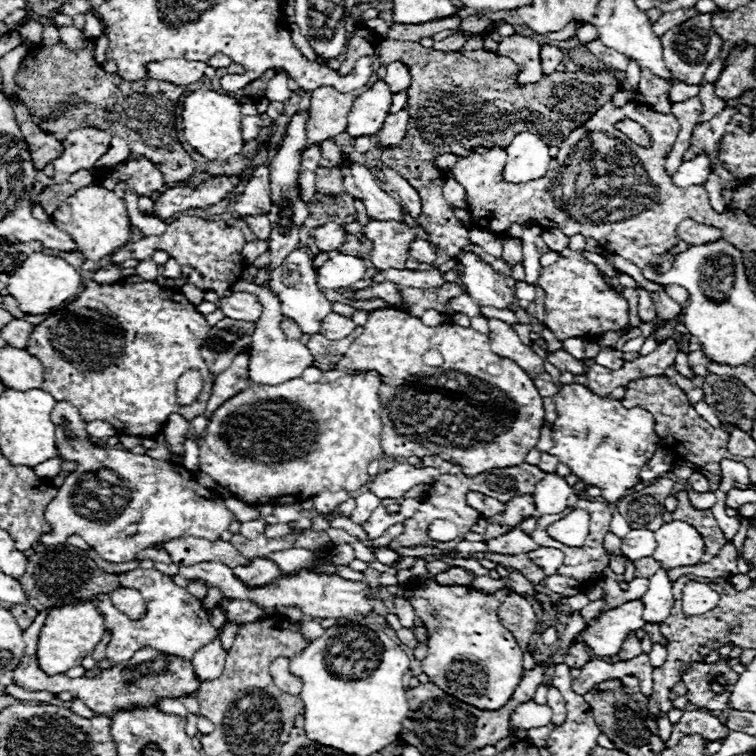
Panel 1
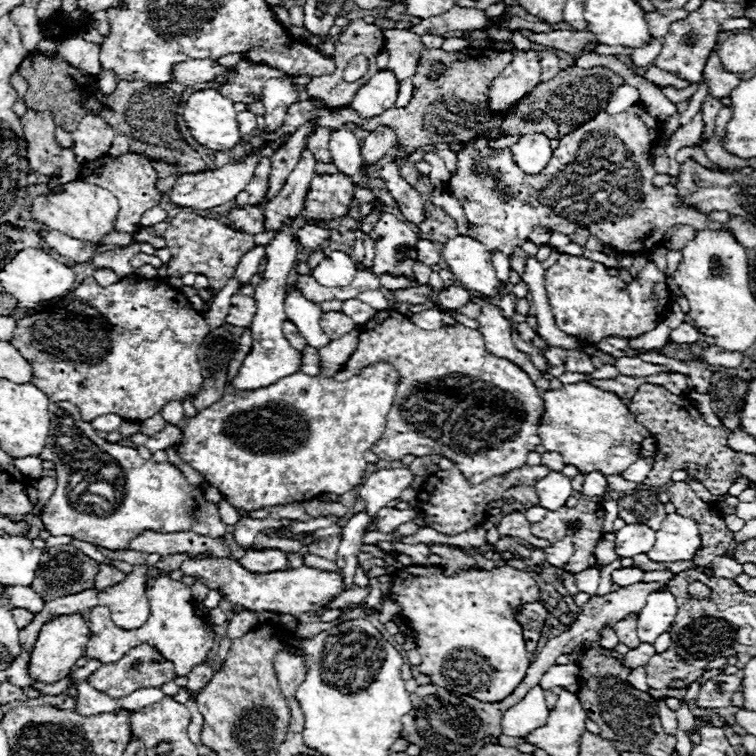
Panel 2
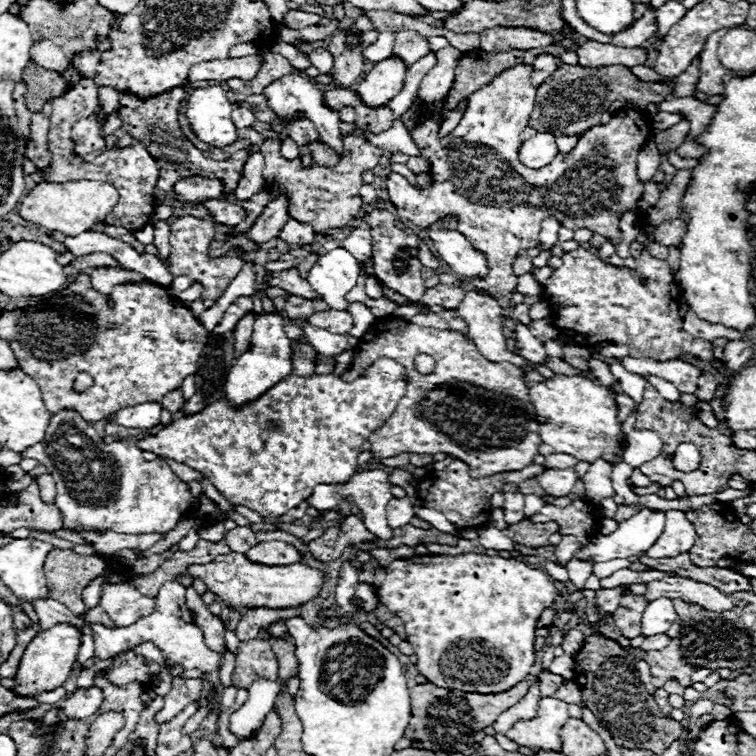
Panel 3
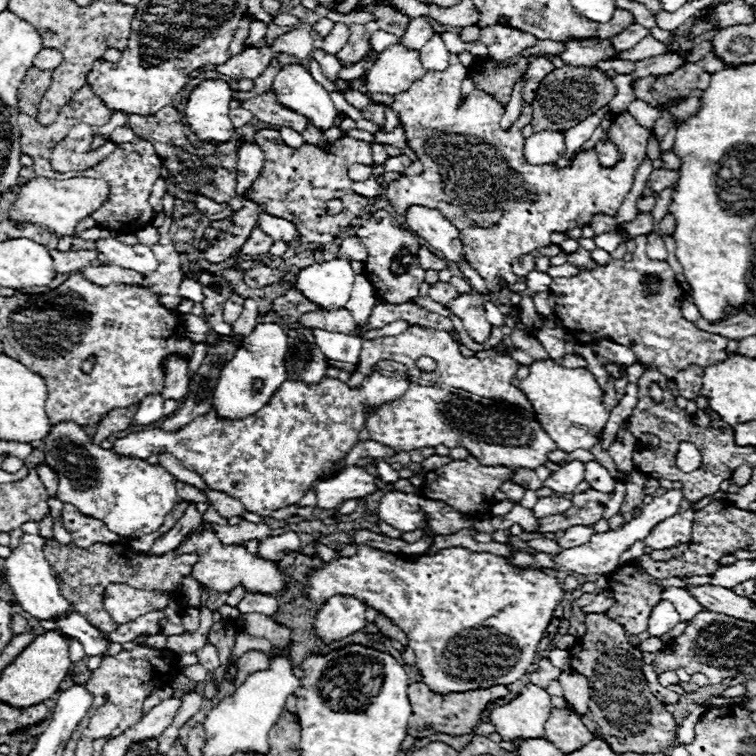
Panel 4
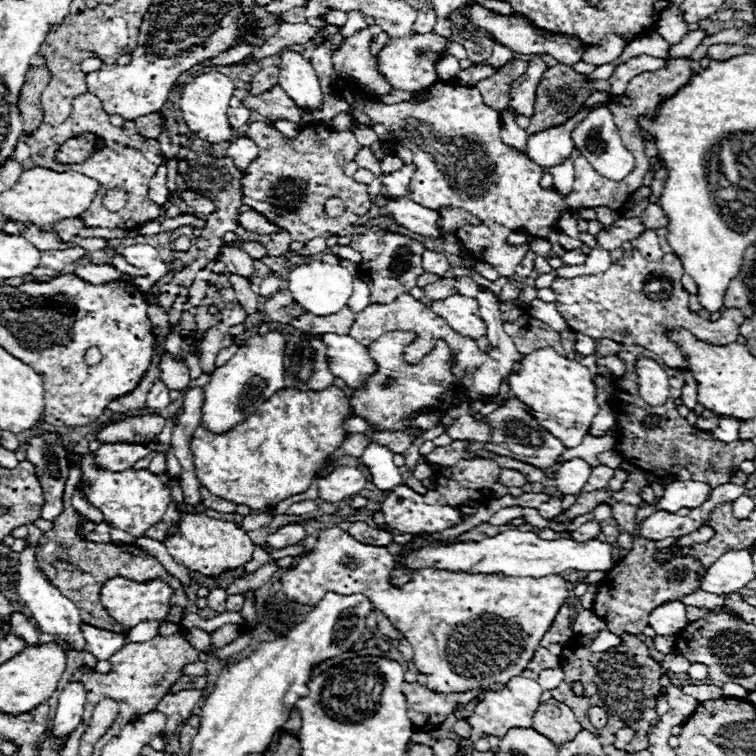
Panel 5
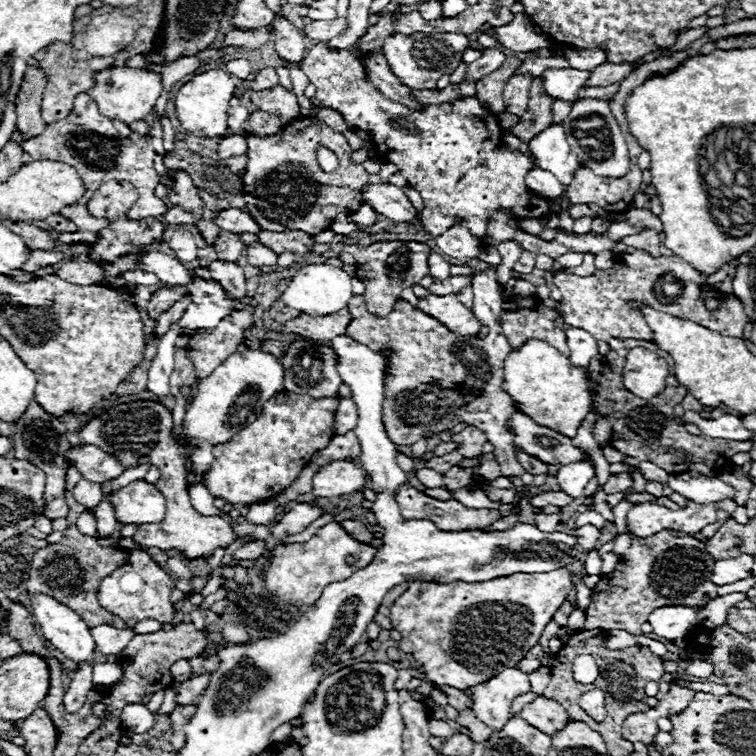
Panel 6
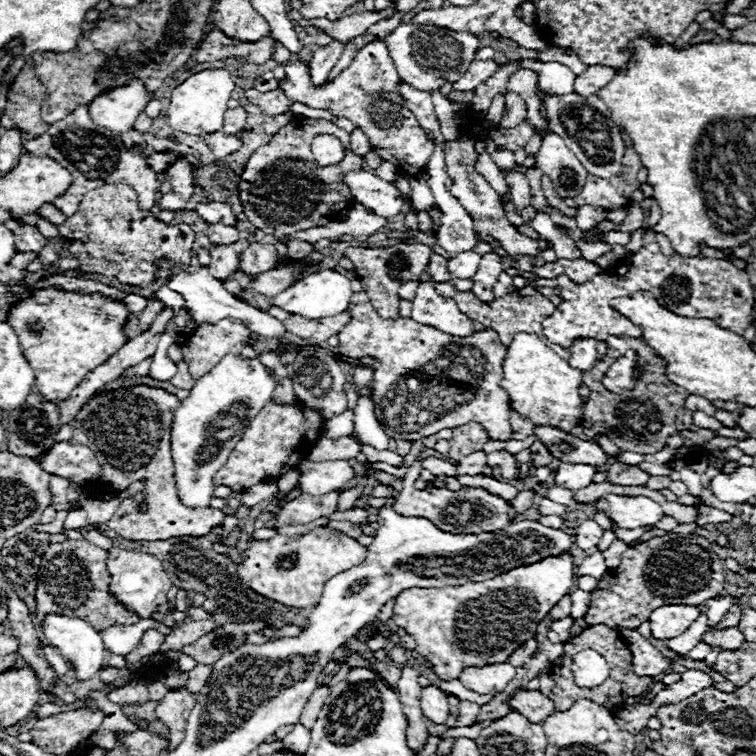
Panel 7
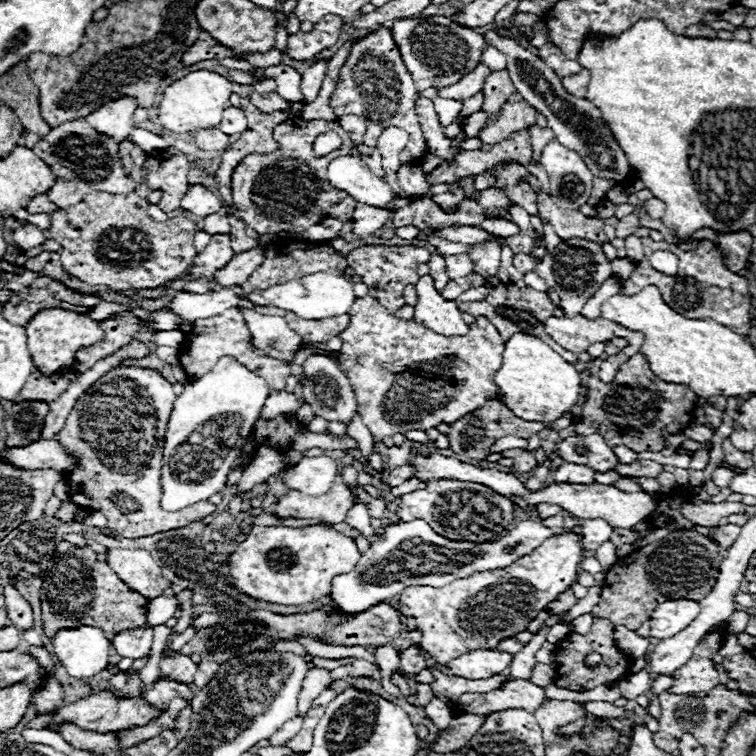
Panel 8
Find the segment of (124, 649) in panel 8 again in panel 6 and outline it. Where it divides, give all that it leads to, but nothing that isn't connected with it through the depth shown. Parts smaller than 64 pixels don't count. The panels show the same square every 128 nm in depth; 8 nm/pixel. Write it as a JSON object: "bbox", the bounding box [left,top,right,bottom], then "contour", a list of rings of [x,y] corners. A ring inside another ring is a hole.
{"bbox":[90,626,134,656],"contour":[[[96,626],[90,630],[90,634],[94,636],[96,642],[96,650],[110,656],[110,654],[118,654],[126,648],[126,644],[132,640],[134,630],[118,630],[112,626]]]}

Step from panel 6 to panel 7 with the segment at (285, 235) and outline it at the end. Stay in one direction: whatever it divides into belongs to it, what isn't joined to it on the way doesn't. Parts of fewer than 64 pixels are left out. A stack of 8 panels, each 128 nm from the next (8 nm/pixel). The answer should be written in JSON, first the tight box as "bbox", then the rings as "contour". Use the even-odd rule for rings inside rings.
{"bbox":[284,240,314,258],"contour":[[[286,240],[284,242],[286,248],[288,248],[288,256],[290,258],[306,258],[310,254],[314,254],[314,246],[310,242],[304,242],[304,240]]]}

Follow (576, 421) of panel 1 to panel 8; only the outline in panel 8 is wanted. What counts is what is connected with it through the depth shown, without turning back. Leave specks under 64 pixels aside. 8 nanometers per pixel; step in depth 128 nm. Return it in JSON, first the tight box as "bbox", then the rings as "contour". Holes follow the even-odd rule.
{"bbox":[494,332,580,424],"contour":[[[516,332],[504,348],[502,368],[494,374],[494,382],[502,392],[502,402],[522,420],[550,424],[568,412],[580,398],[580,374],[576,368],[556,354],[546,342],[536,336]]]}

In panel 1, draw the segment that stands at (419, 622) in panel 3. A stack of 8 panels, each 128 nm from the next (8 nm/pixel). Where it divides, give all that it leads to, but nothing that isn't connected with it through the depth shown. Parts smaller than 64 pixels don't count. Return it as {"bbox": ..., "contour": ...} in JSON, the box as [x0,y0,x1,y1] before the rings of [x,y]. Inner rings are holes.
{"bbox":[410,584,522,710],"contour":[[[412,584],[410,590],[414,612],[422,618],[428,630],[428,656],[422,660],[422,672],[430,676],[430,682],[442,688],[446,694],[476,706],[478,710],[498,710],[514,694],[522,678],[522,648],[516,644],[510,630],[506,630],[496,612],[500,602],[508,596],[504,590],[496,594],[484,594],[470,586],[440,586],[440,584]]]}

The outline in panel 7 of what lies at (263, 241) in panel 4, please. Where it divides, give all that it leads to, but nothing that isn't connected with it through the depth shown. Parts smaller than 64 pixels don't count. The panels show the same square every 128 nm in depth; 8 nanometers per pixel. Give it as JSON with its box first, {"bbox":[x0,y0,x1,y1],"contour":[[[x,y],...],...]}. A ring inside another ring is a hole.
{"bbox":[240,242,278,274],"contour":[[[252,242],[242,254],[240,254],[240,270],[246,274],[260,274],[266,270],[276,268],[278,256],[274,244],[258,244]]]}

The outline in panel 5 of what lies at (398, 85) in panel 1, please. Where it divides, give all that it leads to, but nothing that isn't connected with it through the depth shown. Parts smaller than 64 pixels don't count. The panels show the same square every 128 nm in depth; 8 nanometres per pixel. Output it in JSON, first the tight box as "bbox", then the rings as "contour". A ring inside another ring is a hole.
{"bbox":[412,8,436,34],"contour":[[[422,8],[418,10],[418,18],[414,22],[412,34],[428,34],[434,30],[436,24],[436,12],[432,8]]]}

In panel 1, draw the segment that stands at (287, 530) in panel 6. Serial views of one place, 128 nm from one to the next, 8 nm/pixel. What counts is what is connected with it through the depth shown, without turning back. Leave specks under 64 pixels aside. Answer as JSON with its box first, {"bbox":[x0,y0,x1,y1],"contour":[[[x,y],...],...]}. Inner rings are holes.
{"bbox":[232,558,280,588],"contour":[[[254,558],[252,564],[248,566],[238,566],[232,570],[234,576],[238,580],[242,580],[246,586],[250,588],[260,588],[260,586],[266,586],[270,584],[276,576],[280,576],[280,568],[266,560],[266,558]]]}

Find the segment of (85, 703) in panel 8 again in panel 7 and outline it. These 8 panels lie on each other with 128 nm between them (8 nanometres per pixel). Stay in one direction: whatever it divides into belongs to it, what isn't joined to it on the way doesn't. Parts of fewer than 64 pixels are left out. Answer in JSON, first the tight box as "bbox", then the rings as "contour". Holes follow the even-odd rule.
{"bbox":[30,710,102,754],"contour":[[[72,710],[42,718],[30,730],[32,744],[48,754],[68,754],[102,724],[102,712]]]}

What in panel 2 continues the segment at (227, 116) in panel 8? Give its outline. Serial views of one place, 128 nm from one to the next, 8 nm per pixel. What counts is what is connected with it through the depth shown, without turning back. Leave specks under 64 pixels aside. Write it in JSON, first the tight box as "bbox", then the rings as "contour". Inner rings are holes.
{"bbox":[238,110,258,136],"contour":[[[250,110],[240,112],[240,114],[238,114],[238,126],[240,126],[242,136],[246,136],[246,134],[254,132],[254,130],[258,128],[258,124],[256,124],[256,114],[252,114]]]}

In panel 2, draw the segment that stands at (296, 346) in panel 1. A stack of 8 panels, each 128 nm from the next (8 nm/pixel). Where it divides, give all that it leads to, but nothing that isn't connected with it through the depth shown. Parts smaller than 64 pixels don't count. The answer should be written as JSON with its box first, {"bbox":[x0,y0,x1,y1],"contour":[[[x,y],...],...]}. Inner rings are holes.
{"bbox":[232,224,302,390],"contour":[[[282,224],[280,230],[276,230],[274,240],[266,246],[266,270],[262,274],[260,284],[254,288],[254,300],[258,306],[258,312],[250,324],[252,334],[252,350],[242,362],[242,368],[238,370],[238,376],[234,378],[232,390],[254,390],[254,388],[266,388],[280,378],[286,378],[290,374],[296,374],[302,366],[302,352],[296,350],[284,336],[282,324],[286,322],[284,312],[284,296],[290,272],[296,266],[296,254],[298,254],[298,240],[292,232],[292,224]]]}

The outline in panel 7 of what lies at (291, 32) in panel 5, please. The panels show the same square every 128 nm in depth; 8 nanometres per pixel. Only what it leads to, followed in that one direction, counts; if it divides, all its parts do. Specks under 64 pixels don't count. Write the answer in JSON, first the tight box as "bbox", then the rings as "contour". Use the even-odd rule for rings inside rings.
{"bbox":[310,4,394,42],"contour":[[[390,4],[386,10],[382,12],[362,12],[362,14],[350,14],[350,16],[342,16],[338,20],[310,20],[310,26],[318,28],[320,32],[336,38],[336,40],[342,40],[342,42],[348,42],[352,40],[354,36],[360,36],[362,32],[366,32],[366,28],[386,16],[392,16],[394,14],[394,6]]]}

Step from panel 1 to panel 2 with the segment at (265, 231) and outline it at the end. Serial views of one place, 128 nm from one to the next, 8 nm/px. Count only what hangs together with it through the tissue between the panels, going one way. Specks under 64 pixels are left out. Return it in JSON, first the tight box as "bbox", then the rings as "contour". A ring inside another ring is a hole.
{"bbox":[228,208,264,234],"contour":[[[232,208],[228,218],[242,232],[250,232],[250,234],[264,232],[264,212],[262,212],[262,208],[250,208],[250,210],[248,208]]]}

